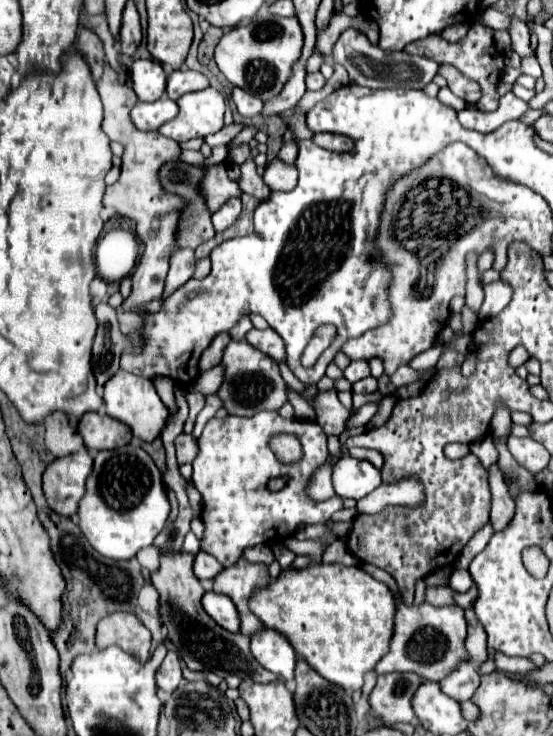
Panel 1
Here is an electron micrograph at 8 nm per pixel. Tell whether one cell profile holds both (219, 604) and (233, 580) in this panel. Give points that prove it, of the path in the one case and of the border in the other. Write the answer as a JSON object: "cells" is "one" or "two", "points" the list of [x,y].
{"cells":"two","points":[[213,591],[217,592],[218,594],[225,594],[226,596],[229,596],[232,599],[232,602],[236,605],[241,620],[240,632]]}

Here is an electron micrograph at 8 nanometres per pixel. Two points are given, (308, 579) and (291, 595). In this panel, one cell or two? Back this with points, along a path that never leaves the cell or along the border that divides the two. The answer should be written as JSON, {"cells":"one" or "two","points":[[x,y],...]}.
{"cells":"one","points":[[303,588]]}

